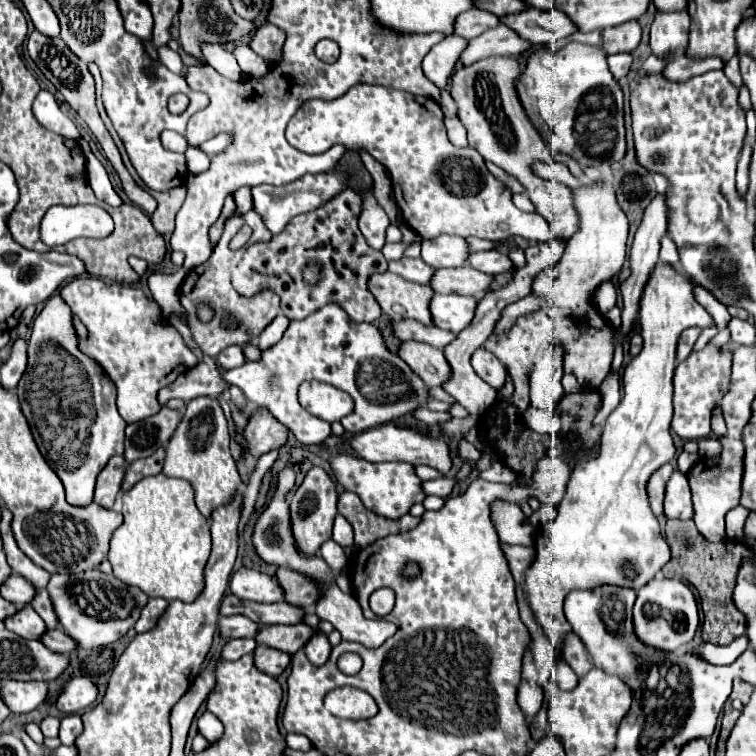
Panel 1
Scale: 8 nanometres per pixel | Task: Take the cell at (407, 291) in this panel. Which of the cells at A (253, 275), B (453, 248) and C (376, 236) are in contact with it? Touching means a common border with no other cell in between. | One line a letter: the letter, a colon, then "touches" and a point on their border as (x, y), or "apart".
A: touches (371, 291)
B: apart
C: apart

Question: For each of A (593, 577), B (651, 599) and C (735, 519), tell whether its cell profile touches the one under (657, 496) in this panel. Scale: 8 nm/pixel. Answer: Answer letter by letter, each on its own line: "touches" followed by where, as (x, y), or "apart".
A: touches (647, 489)
B: apart
C: apart

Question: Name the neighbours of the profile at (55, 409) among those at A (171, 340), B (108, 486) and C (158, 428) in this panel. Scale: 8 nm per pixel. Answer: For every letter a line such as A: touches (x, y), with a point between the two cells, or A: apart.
A: touches (107, 375)
B: touches (100, 471)
C: touches (124, 439)

